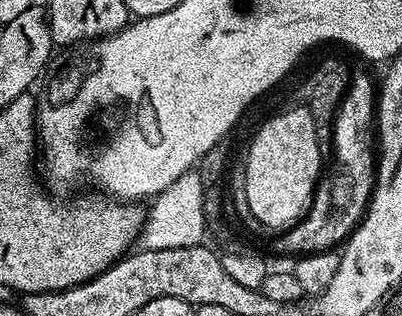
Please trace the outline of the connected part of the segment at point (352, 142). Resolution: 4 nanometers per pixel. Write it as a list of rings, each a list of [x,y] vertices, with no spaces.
[[[357,69],[350,75],[348,90],[337,108],[333,122],[333,155],[331,163],[333,169],[326,171],[317,181],[317,189],[313,192],[313,201],[310,202],[304,216],[293,225],[284,229],[273,240],[273,248],[281,256],[300,257],[302,254],[327,252],[336,249],[338,245],[349,239],[354,228],[361,222],[365,209],[369,206],[369,199],[373,197],[375,183],[375,117],[376,117],[377,88],[370,76]]]

